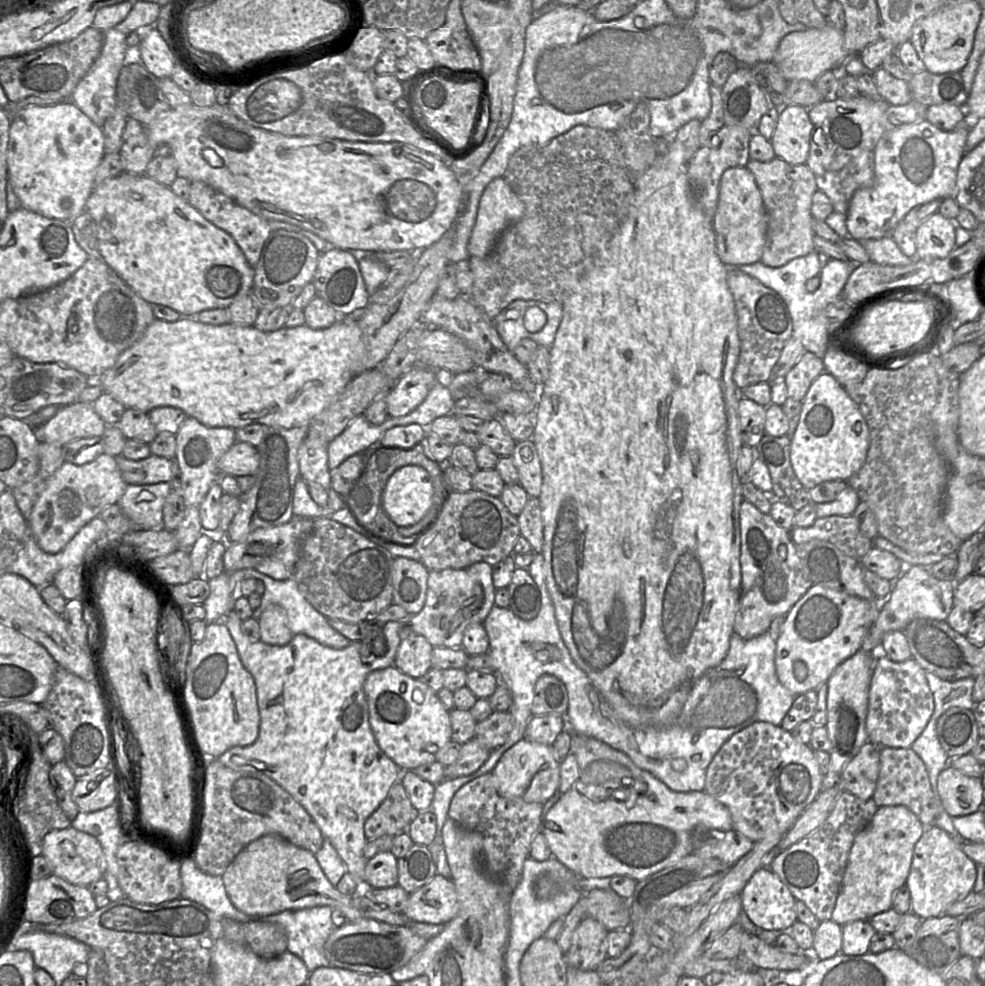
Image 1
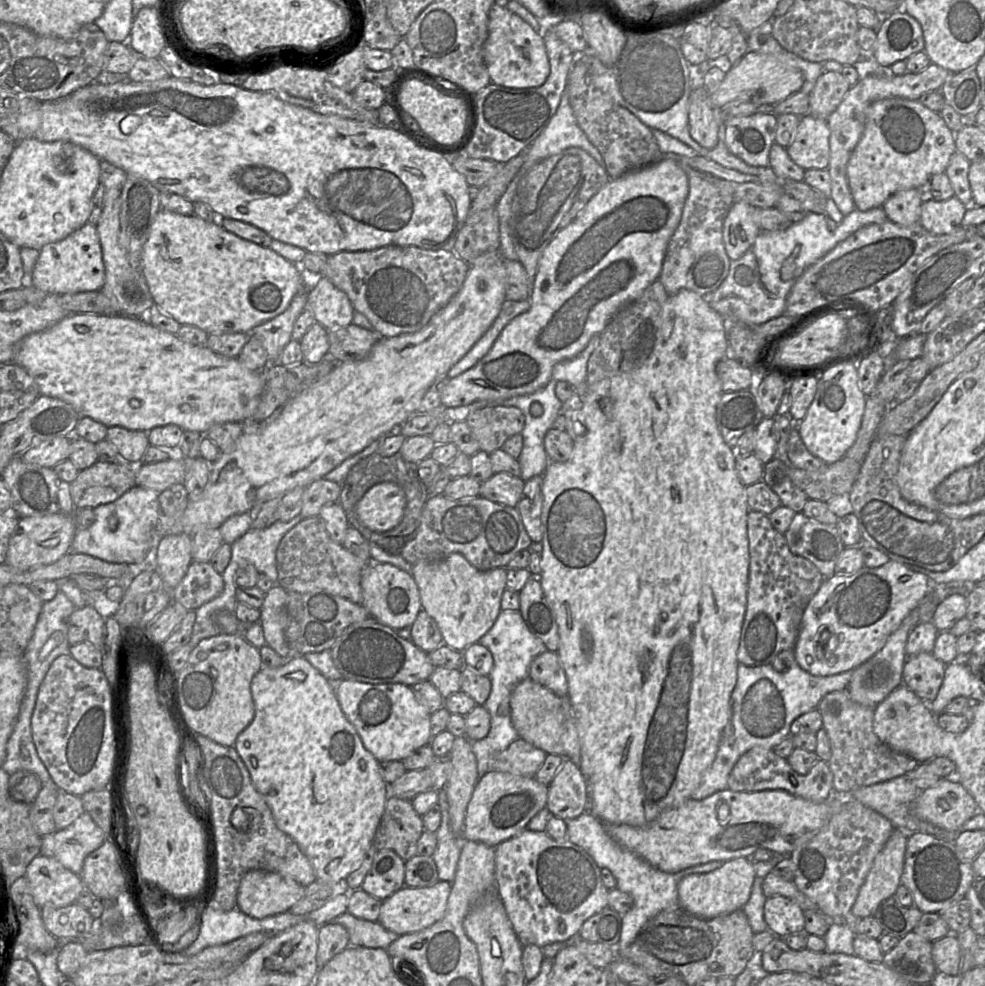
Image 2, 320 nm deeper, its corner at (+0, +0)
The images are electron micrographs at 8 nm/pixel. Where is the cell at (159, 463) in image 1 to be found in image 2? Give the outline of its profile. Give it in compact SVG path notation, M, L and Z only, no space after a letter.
M97 460L92 466L79 471L76 479L70 483L70 494L76 509L86 507L96 508L101 504L112 503L120 498L125 492L136 485L136 465L120 460L119 462L104 462Z

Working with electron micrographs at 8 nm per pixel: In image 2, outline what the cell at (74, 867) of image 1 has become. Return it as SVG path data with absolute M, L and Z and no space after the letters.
M42 854L27 867L27 879L34 902L40 907L66 907L75 903L84 884L81 877L59 861Z

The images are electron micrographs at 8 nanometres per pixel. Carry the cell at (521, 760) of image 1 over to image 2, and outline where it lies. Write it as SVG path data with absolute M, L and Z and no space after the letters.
M489 771L478 780L468 803L463 837L495 848L526 829L529 821L546 807L548 786L534 777Z

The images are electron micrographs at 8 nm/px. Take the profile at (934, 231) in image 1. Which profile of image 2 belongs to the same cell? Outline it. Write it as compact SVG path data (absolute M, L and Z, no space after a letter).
M956 196L939 202L924 202L921 205L919 223L932 234L950 234L962 227L966 210L966 205Z

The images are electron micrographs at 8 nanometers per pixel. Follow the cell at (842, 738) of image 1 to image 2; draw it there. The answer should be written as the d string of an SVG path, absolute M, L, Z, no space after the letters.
M932 584L929 592L904 618L900 626L890 635L885 645L874 656L852 670L847 691L851 699L859 704L876 707L891 692L903 684L903 667L907 660L906 643L910 632L919 624L932 621L938 606L937 598L933 597Z

